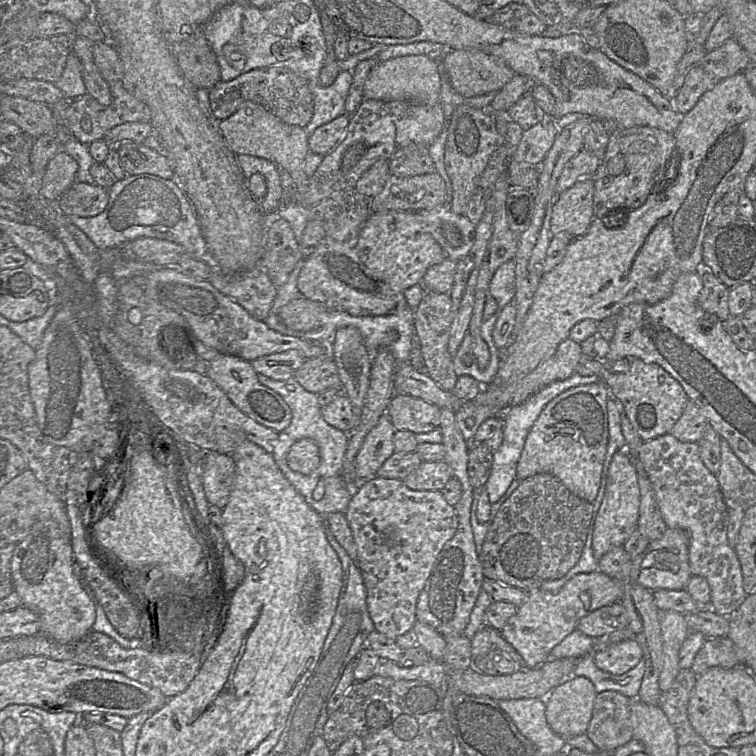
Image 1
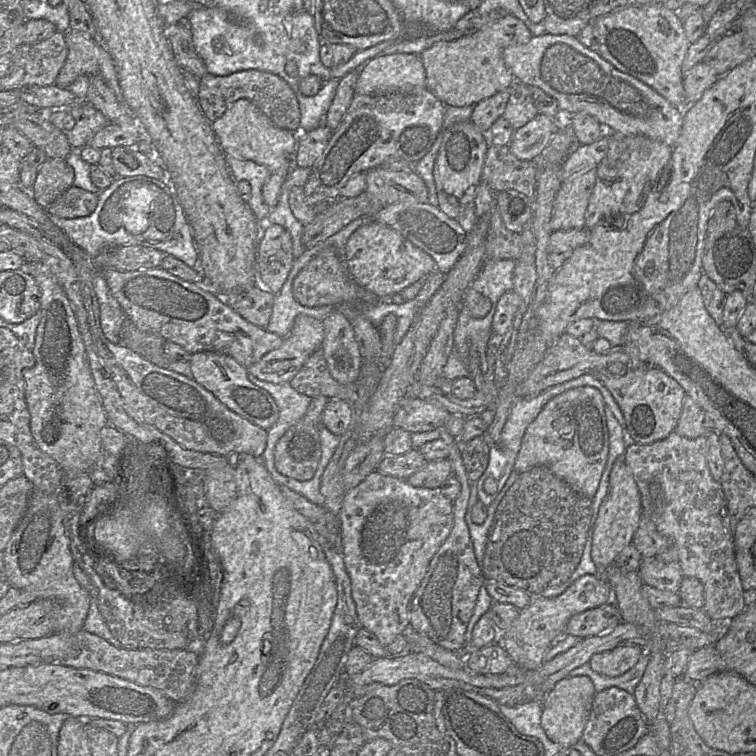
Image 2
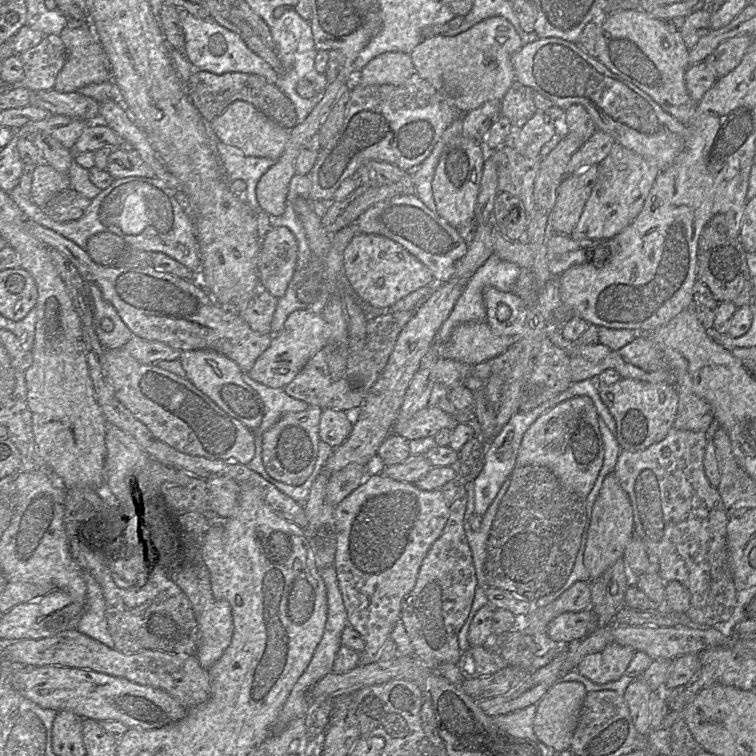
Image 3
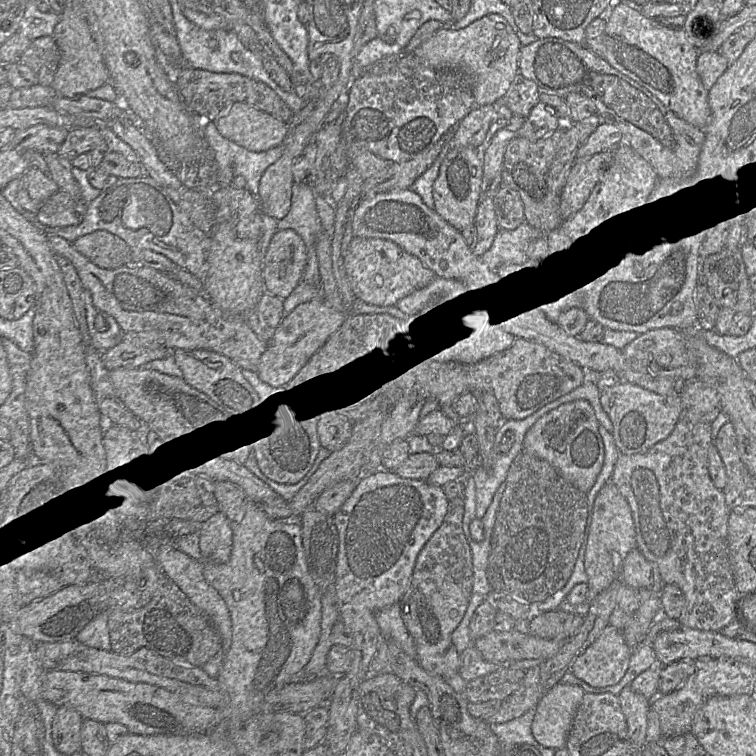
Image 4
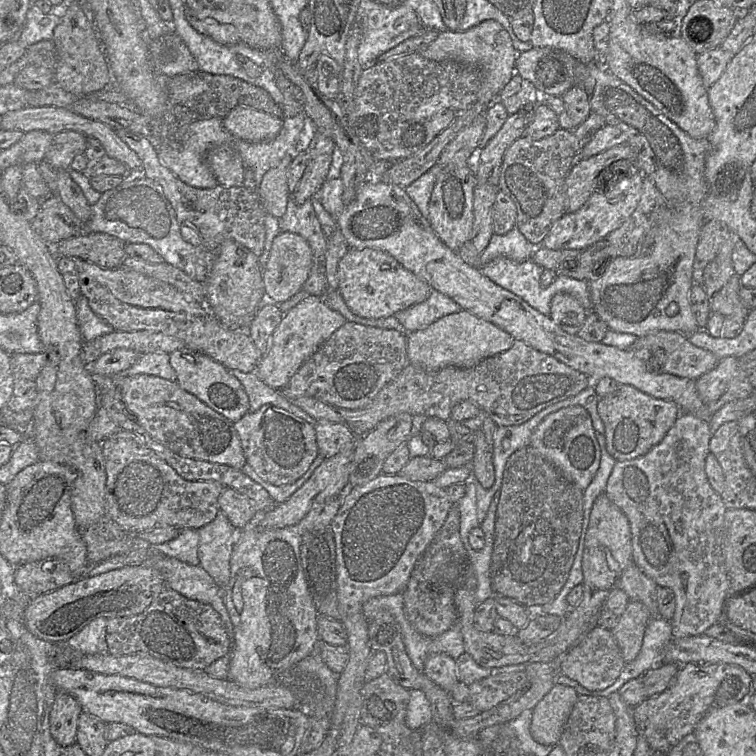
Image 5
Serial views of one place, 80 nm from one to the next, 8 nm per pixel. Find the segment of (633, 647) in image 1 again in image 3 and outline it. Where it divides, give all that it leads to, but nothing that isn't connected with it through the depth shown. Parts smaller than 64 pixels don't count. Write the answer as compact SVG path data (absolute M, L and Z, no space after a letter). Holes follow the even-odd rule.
M611 643L602 651L585 656L576 671L596 684L613 682L625 673L635 652L630 647Z

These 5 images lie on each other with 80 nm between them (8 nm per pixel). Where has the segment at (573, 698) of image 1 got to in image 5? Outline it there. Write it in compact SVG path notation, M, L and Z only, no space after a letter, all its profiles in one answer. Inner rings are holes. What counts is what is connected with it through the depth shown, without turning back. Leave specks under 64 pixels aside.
M555 684L533 708L531 735L542 745L556 746L579 694L569 686Z

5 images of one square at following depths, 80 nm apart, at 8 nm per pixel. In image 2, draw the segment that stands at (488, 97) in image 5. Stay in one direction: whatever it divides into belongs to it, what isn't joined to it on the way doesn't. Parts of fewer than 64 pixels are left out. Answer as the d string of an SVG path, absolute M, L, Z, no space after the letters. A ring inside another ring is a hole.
M507 14L456 40L436 42L419 55L426 72L426 87L446 106L475 106L514 85L516 80L504 62L503 52L508 46L527 43L531 37L525 22Z

